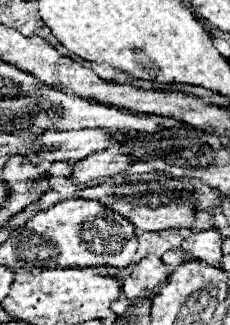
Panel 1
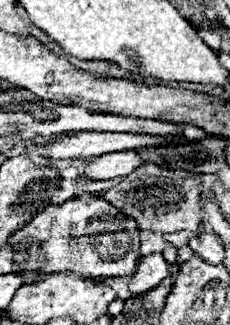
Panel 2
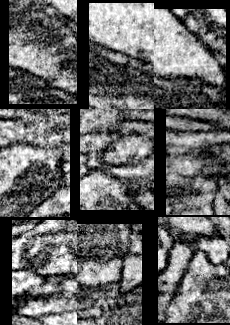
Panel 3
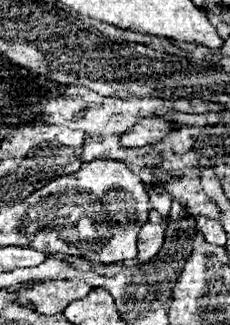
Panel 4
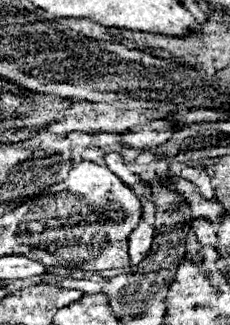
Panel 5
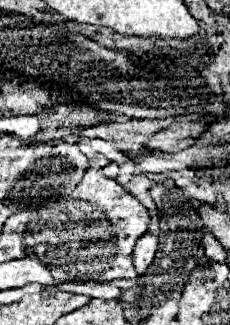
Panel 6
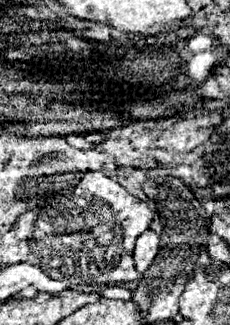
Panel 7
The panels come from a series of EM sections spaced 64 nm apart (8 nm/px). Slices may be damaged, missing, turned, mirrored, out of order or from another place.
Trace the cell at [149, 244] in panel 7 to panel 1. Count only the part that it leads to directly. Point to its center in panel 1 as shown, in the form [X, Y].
[146, 278]

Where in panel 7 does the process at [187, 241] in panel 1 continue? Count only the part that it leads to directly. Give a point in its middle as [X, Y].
[219, 251]

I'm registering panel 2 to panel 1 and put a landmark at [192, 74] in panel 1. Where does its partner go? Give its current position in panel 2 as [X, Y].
[186, 74]

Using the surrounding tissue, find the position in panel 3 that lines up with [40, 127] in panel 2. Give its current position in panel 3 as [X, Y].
[35, 117]

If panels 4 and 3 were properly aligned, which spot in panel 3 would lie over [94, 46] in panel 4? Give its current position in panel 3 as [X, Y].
[103, 68]

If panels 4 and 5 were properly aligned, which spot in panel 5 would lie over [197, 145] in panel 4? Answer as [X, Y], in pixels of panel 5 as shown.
[184, 152]

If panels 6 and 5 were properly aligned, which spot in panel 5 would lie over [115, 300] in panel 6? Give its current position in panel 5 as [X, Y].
[110, 290]

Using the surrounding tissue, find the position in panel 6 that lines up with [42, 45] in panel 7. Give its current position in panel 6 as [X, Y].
[42, 46]

